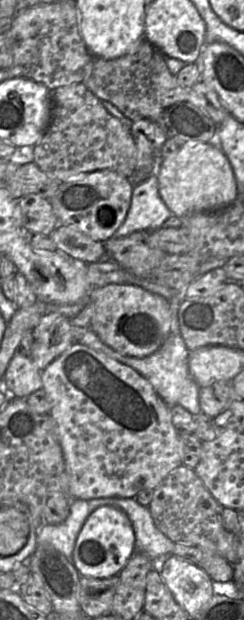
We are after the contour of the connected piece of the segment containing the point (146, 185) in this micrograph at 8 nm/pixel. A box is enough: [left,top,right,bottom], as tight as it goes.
[114,175,183,237]

